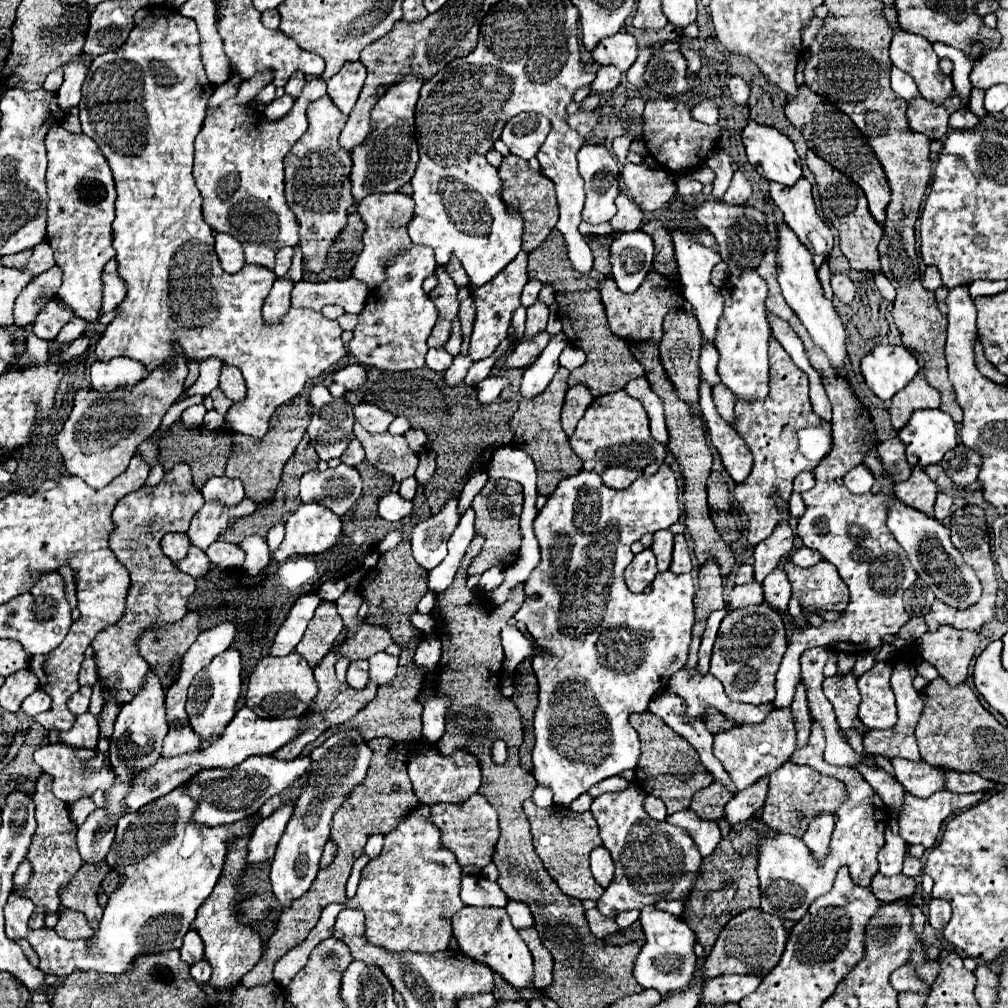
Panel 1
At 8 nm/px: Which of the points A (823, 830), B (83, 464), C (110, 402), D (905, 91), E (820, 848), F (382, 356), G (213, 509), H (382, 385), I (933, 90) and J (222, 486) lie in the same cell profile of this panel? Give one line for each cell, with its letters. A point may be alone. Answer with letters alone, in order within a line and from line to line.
A E
B C
D
F
G
H
I
J

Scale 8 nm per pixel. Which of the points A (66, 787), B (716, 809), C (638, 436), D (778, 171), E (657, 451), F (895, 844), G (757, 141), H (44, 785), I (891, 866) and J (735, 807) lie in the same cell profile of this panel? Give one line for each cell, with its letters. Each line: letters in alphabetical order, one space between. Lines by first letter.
A
B
C E
D G
F I
H
J

